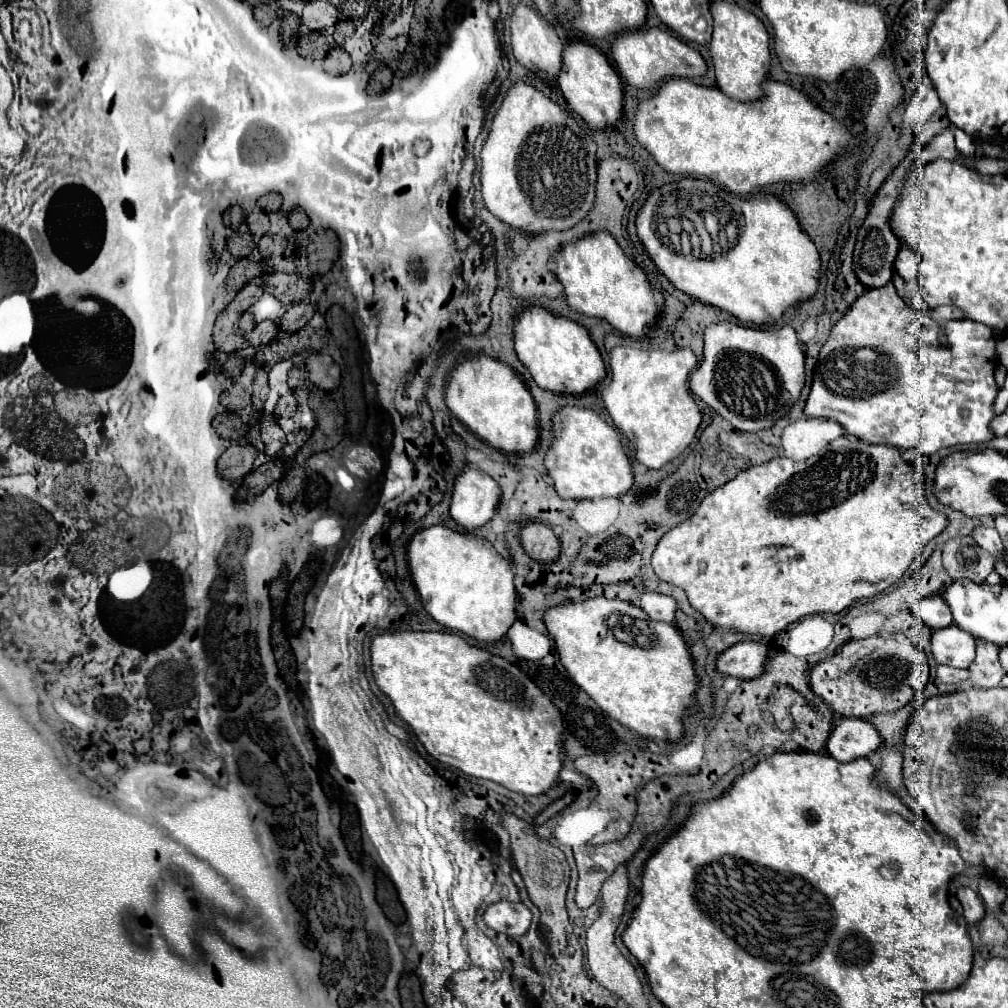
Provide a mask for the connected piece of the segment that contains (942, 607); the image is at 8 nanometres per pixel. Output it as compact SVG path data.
M931 595L931 597L923 597L915 607L913 607L915 615L931 629L941 629L943 625L951 625L953 617L949 611L949 605L945 603L945 599L941 595Z

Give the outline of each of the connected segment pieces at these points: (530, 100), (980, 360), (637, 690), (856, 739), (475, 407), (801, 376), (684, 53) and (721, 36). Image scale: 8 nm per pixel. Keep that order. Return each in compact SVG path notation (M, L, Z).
M527 83L509 89L493 119L481 161L485 207L505 225L529 235L571 229L595 203L595 141L565 109Z
M887 283L881 289L867 289L867 293L863 297L859 297L851 305L851 309L845 313L845 317L841 317L835 323L835 327L831 329L829 339L825 341L825 345L821 349L819 363L817 363L817 369L815 369L815 375L813 375L813 387L811 387L811 393L807 397L807 405L805 405L805 415L835 419L835 421L839 421L847 429L847 435L855 435L855 437L859 437L861 441L867 441L867 443L887 443L887 445L897 447L901 451L905 451L905 449L917 449L919 453L925 453L925 455L931 455L931 453L935 453L939 449L957 447L957 445L989 443L991 439L995 439L995 433L991 433L989 423L995 417L993 415L993 403L995 403L997 393L999 393L999 387L997 387L995 377L993 377L995 367L997 367L997 351L995 351L997 335L989 327L979 325L978 322L971 320L948 321L944 331L945 335L947 335L947 343L939 341L941 327L923 327L919 323L919 313L913 311L913 309L909 309L903 303L903 299L897 295L893 283Z
M593 597L579 603L557 605L547 609L545 627L555 641L561 663L569 671L571 679L615 721L629 727L631 731L661 741L677 741L685 735L683 719L693 717L697 707L699 677L693 669L689 647L681 637L679 629L671 623L651 621L643 609L605 597Z
M841 719L827 741L827 751L841 763L879 751L881 735L867 719Z
M483 355L469 357L453 369L445 395L451 413L491 447L511 455L523 455L535 449L539 441L537 405L515 371L501 361Z
M721 321L705 329L705 347L701 365L691 373L691 391L715 409L737 431L763 431L771 429L775 421L783 419L793 403L799 399L799 391L805 383L805 355L793 327L781 329L753 329L731 321Z
M643 27L617 35L617 39L613 41L613 59L627 83L637 89L649 89L669 77L695 79L707 73L707 63L701 53L665 29Z
M729 1L711 3L713 15L713 37L709 43L709 53L713 57L717 87L731 99L737 101L757 101L763 97L761 83L767 79L771 65L769 33L753 13Z

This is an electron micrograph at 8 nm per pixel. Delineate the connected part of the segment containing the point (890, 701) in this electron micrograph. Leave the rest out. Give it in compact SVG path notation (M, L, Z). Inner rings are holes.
M893 633L881 637L881 635L873 635L867 639L851 639L847 643L843 643L835 655L831 655L825 661L819 661L813 669L811 669L811 689L823 697L823 701L839 715L843 717L871 717L875 713L881 711L897 711L901 707L905 707L911 697L915 693L919 693L925 685L929 683L929 663L925 657L925 651L905 633Z

